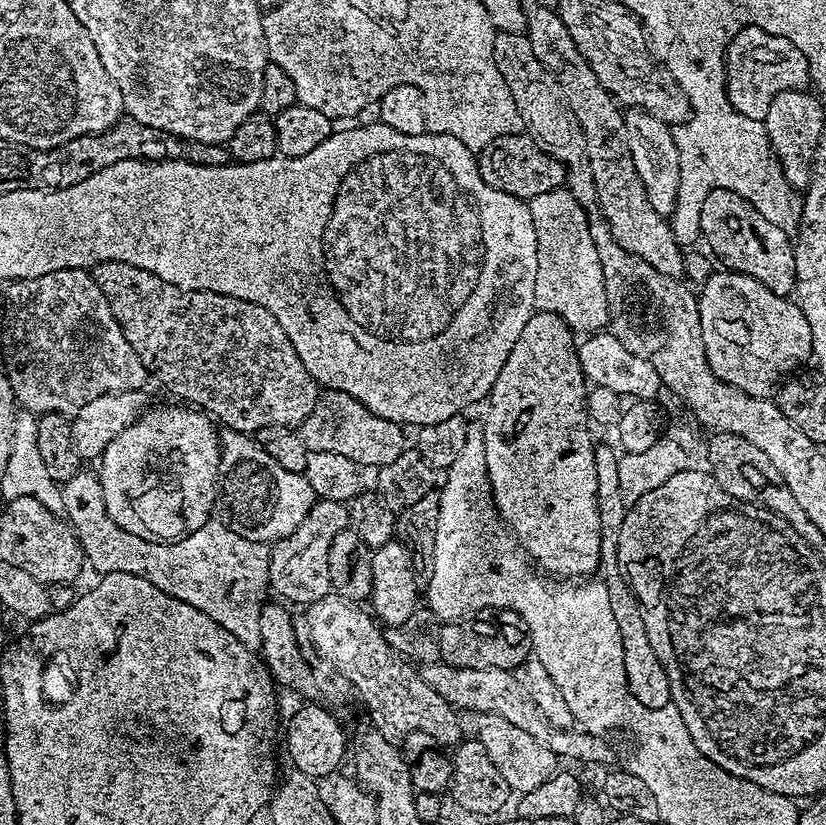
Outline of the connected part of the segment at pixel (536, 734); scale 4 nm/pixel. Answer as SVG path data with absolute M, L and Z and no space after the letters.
M446 663L430 664L423 669L424 681L457 710L473 708L476 714L491 714L506 718L510 726L518 726L518 730L526 730L530 738L538 738L542 746L549 748L557 758L564 756L568 760L581 760L584 764L612 764L616 760L616 752L607 744L603 735L587 730L559 728L526 694L526 690L516 681L509 670L466 670L455 668Z

